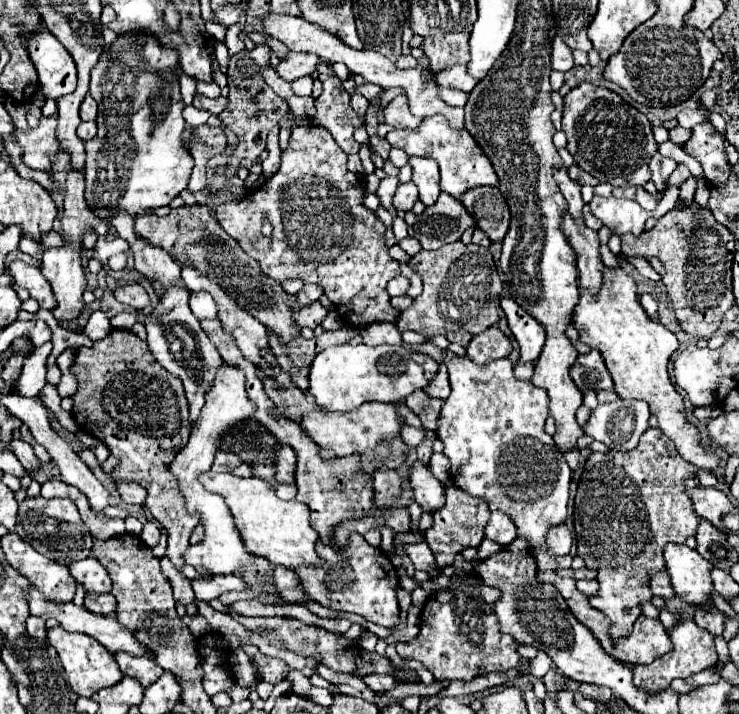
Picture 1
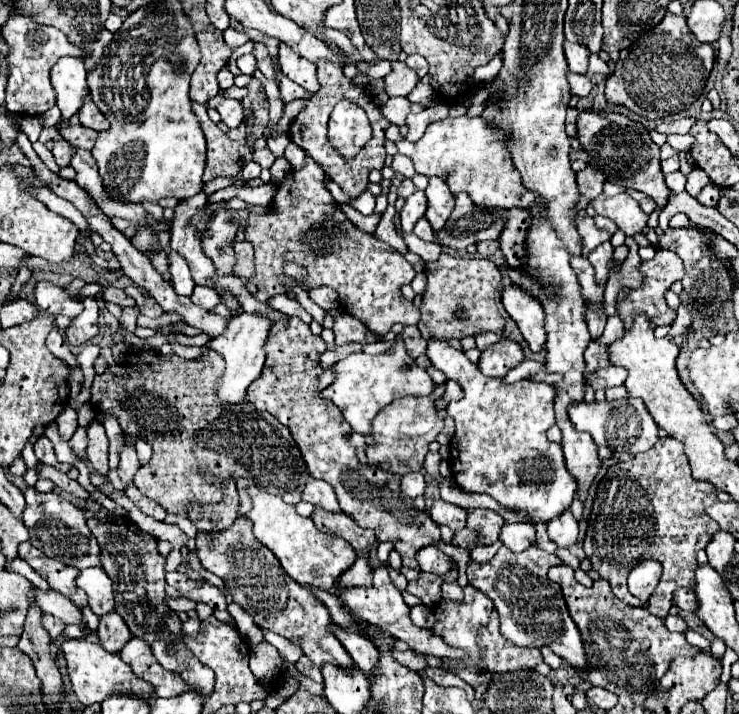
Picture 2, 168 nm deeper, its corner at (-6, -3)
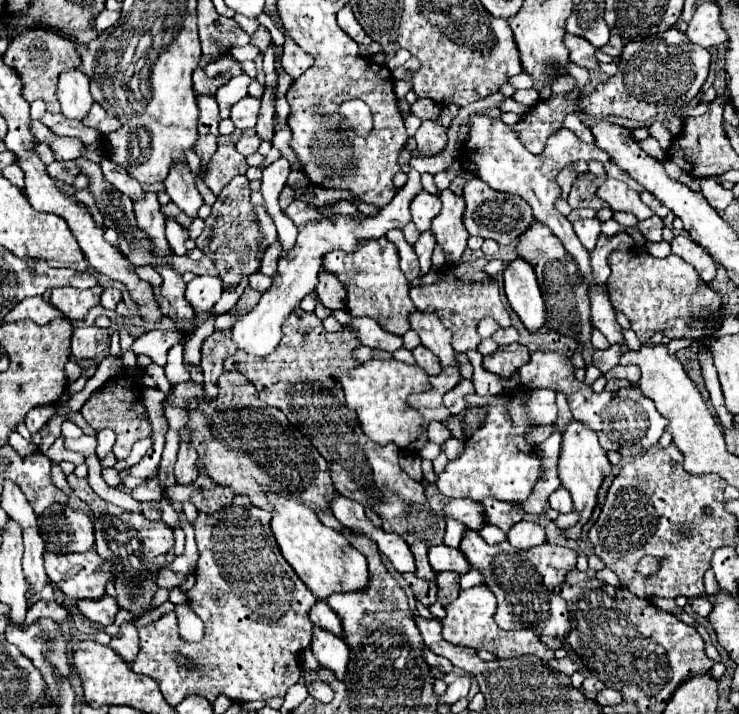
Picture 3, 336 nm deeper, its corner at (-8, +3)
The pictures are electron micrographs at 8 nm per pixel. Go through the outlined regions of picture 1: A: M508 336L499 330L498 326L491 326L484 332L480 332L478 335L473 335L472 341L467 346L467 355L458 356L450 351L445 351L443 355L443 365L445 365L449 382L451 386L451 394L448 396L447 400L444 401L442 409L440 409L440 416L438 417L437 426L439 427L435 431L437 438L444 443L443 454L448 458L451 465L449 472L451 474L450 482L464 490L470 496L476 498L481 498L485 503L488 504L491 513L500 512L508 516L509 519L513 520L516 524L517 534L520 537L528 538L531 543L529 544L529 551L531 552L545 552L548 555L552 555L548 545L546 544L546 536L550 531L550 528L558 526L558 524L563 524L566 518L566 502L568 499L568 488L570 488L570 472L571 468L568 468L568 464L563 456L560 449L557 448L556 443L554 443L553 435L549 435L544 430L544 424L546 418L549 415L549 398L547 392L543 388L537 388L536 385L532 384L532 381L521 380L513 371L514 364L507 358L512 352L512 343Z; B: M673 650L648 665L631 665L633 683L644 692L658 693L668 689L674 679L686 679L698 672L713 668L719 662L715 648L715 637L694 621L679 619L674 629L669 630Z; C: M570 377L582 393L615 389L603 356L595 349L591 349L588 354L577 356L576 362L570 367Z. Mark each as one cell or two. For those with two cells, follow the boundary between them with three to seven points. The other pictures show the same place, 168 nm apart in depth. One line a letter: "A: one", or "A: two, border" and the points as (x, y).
A: two, border (467, 354), (472, 360), (480, 364), (506, 357)
B: one
C: one

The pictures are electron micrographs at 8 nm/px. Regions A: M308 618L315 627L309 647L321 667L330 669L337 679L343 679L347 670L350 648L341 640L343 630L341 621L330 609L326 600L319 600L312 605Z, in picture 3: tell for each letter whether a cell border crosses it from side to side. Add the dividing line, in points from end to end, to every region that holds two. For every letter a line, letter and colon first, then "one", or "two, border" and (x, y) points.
A: two, border (315, 626), (317, 625), (333, 632), (340, 637)

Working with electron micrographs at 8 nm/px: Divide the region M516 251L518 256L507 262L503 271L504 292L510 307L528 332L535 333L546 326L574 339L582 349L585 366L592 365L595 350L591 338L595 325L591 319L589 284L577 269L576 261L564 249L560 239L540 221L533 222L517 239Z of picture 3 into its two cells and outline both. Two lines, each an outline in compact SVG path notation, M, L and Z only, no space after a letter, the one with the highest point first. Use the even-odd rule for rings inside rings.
M540 221L533 222L532 226L529 226L529 229L517 239L516 251L521 259L534 268L538 286L544 298L545 326L558 334L574 339L582 349L585 366L592 365L595 350L591 338L595 325L591 319L589 284L577 269L576 261L573 261L571 255L564 249L560 239Z
M517 256L507 262L503 273L504 292L510 307L528 332L535 333L545 326L546 310L534 268Z

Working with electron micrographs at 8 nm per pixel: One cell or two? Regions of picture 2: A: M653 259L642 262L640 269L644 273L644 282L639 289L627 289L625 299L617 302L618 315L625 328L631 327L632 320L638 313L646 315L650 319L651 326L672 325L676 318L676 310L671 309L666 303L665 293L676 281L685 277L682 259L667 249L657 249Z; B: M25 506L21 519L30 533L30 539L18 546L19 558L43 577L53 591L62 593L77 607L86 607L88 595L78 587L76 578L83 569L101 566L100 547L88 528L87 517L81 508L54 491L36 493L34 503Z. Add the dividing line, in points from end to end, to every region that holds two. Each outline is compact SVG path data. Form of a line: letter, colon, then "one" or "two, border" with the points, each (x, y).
A: one
B: two, border (28, 542), (39, 548), (47, 556), (73, 565), (80, 571)

